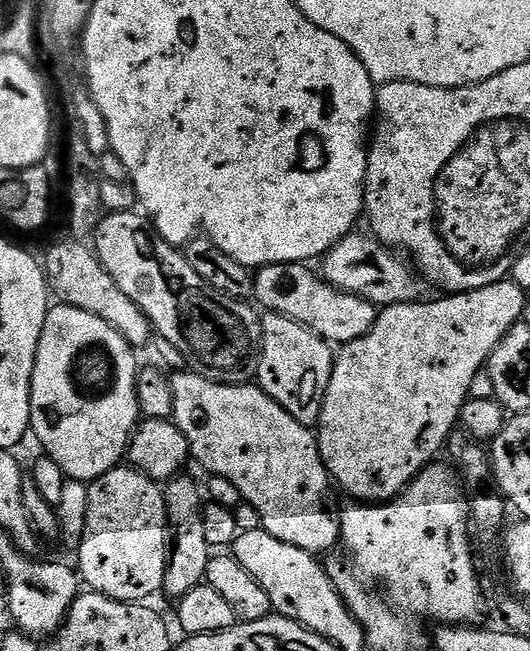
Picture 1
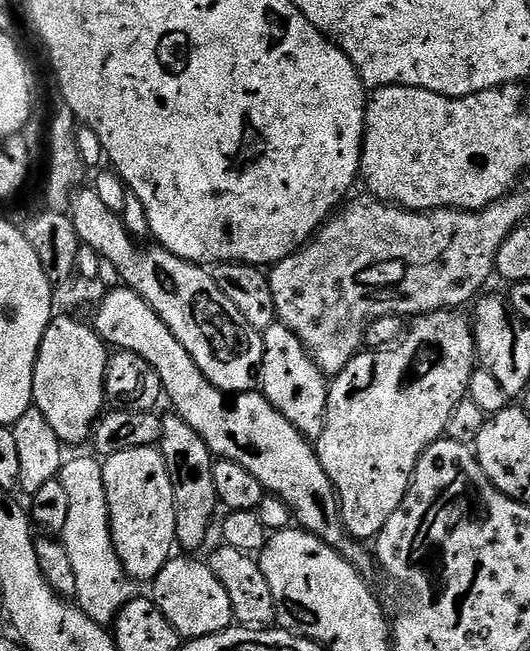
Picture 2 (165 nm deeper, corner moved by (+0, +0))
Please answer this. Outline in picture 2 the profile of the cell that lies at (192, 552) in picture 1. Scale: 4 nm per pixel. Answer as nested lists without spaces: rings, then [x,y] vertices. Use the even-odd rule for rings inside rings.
[[[165,415],[160,421],[158,447],[166,462],[166,474],[170,474],[170,486],[174,486],[174,526],[176,543],[181,549],[200,548],[208,531],[213,531],[217,519],[218,501],[214,490],[214,457],[212,451],[202,442],[202,434],[190,426],[181,416]],[[216,516],[216,517],[215,517]],[[212,519],[213,524],[212,524]],[[184,547],[184,548],[183,548]]]

